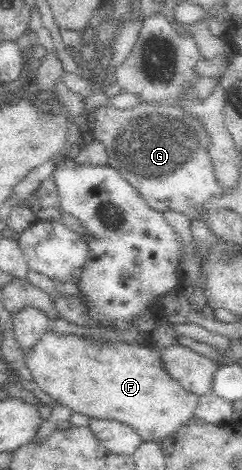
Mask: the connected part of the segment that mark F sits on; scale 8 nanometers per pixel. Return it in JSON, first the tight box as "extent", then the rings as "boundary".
{"extent":[25,330,200,443],"boundary":[[[48,330],[41,335],[37,344],[25,356],[26,366],[37,386],[59,404],[91,418],[108,418],[134,428],[144,442],[160,443],[183,426],[189,426],[195,418],[195,409],[200,396],[185,390],[162,363],[160,349],[155,344],[130,345],[122,341],[95,345],[89,337],[73,333],[59,334]]]}

